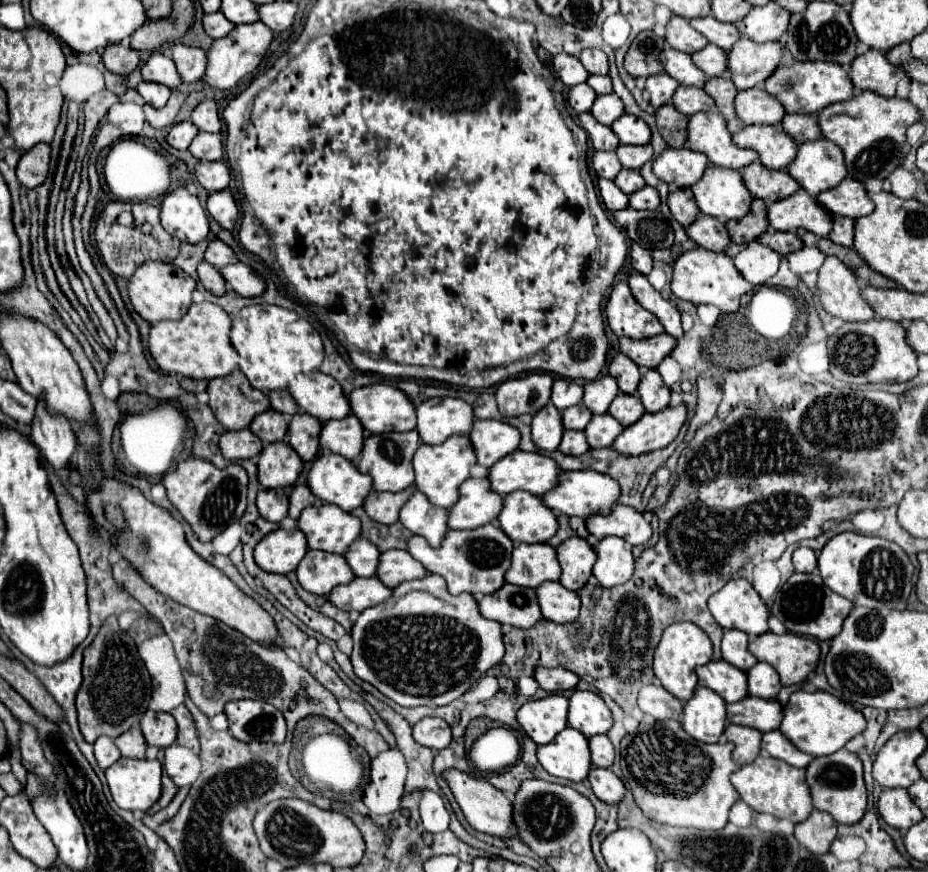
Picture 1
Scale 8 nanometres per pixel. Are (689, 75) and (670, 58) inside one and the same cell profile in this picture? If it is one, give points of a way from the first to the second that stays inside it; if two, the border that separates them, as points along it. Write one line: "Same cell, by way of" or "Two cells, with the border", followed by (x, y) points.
Same cell, by way of (683, 64)

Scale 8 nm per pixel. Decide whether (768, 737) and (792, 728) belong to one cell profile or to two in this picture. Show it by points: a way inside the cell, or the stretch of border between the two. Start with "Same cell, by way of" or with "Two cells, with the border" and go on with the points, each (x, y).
Two cells, with the border (779, 729), (791, 742), (793, 742), (793, 744), (796, 744), (797, 748), (800, 748), (803, 752), (808, 752), (809, 754), (812, 754), (814, 757)

